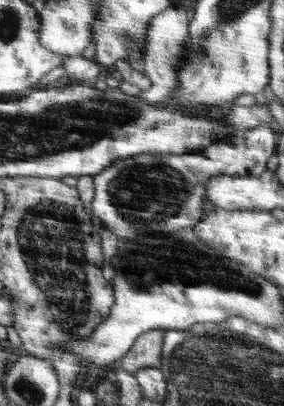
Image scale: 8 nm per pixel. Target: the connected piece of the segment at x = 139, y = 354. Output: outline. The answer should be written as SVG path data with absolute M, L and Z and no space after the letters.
M152 329L151 331L143 332L134 341L130 351L124 354L117 366L132 375L144 368L159 368L163 340L164 329Z

